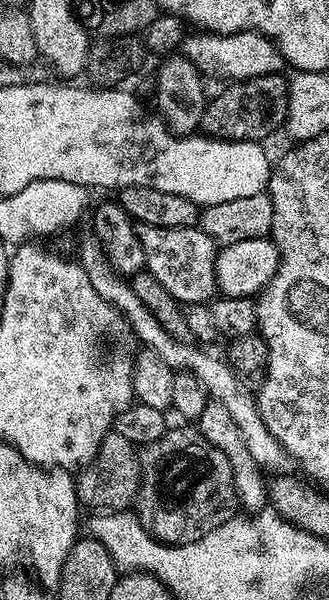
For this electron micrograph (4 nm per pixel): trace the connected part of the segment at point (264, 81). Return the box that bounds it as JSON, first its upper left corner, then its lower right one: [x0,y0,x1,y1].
[206,74,288,143]

